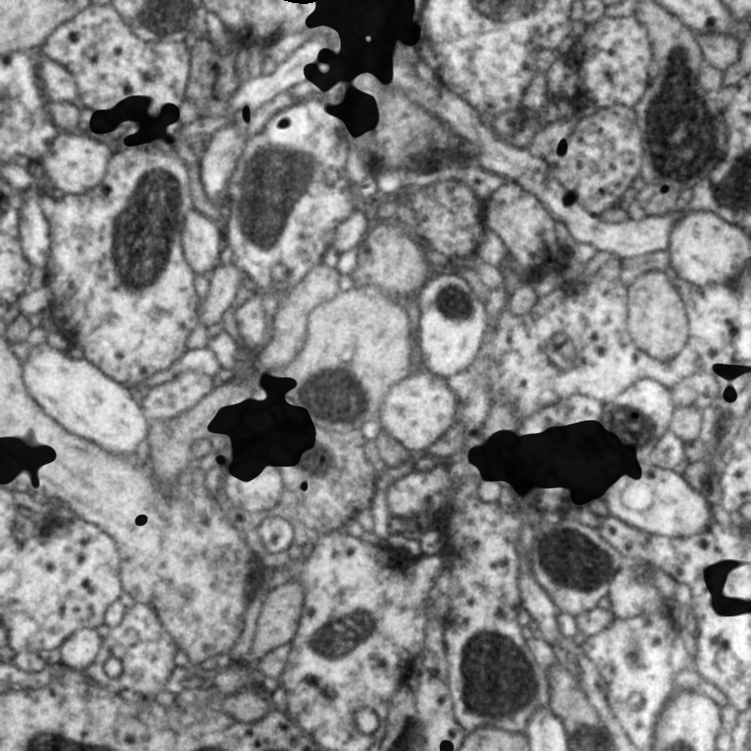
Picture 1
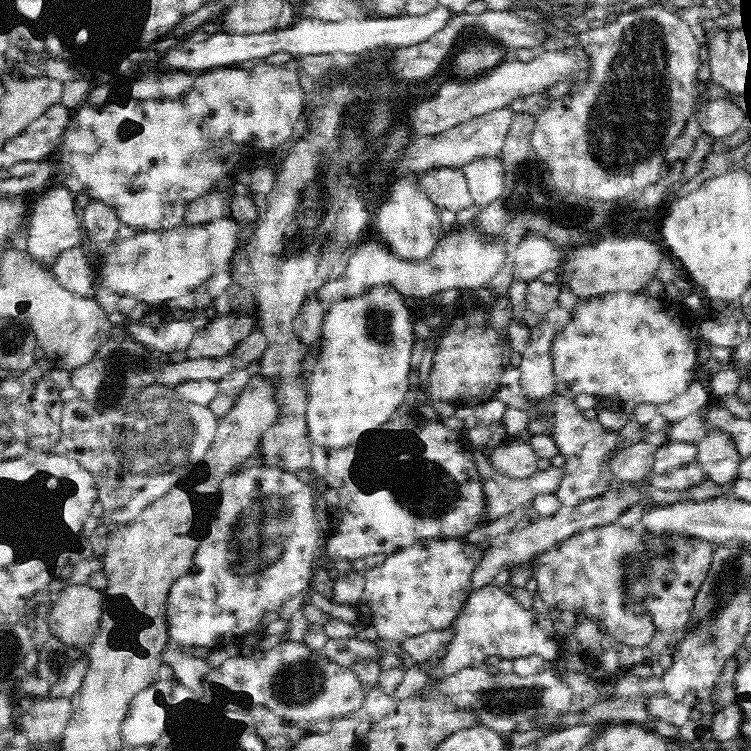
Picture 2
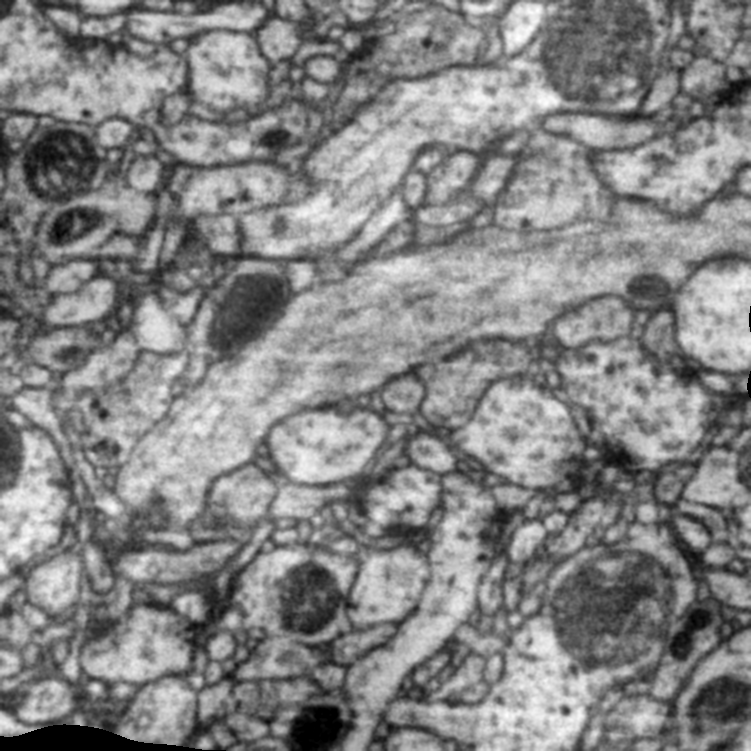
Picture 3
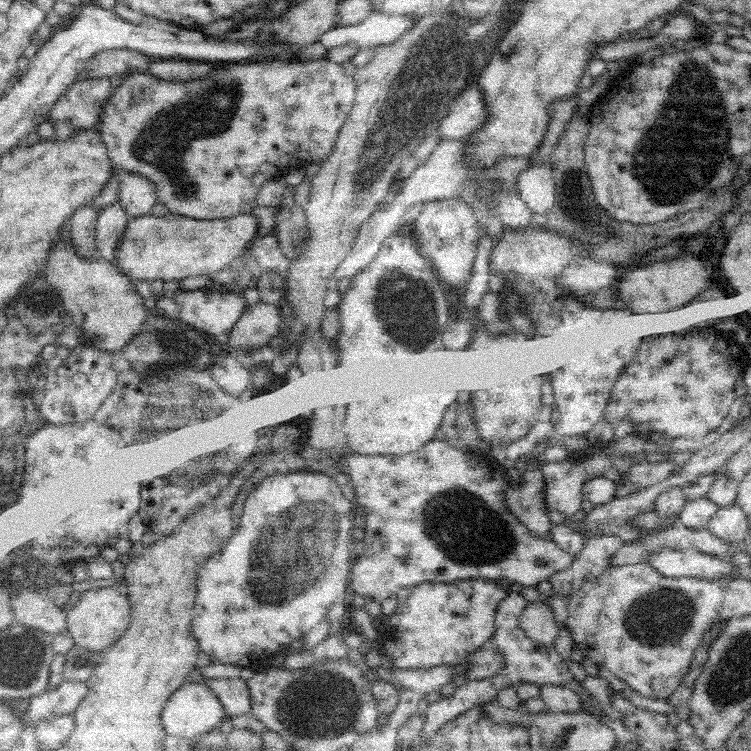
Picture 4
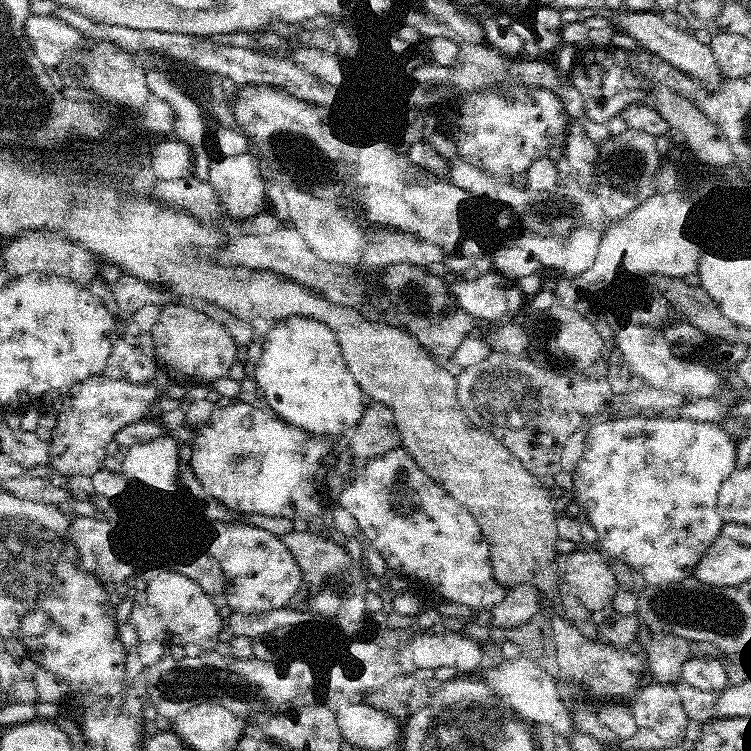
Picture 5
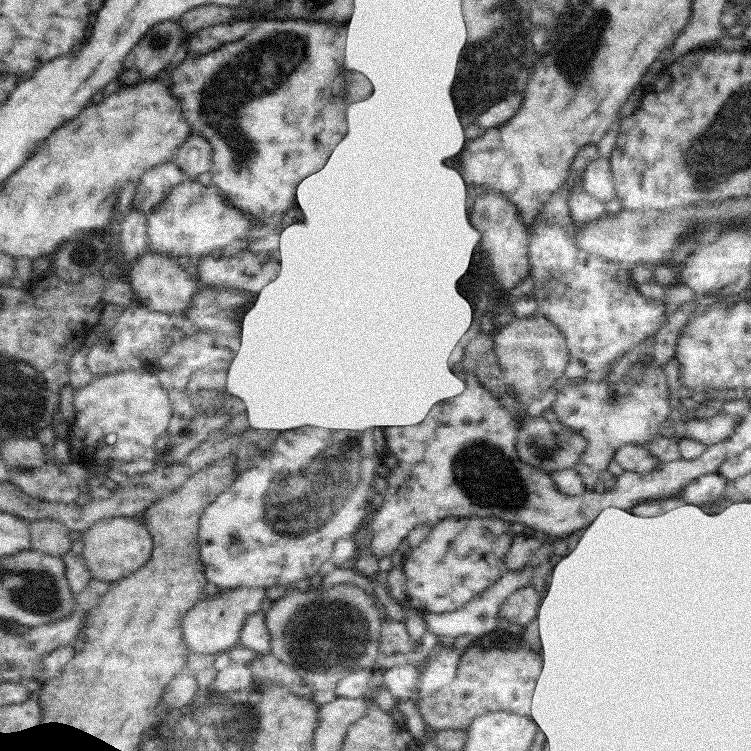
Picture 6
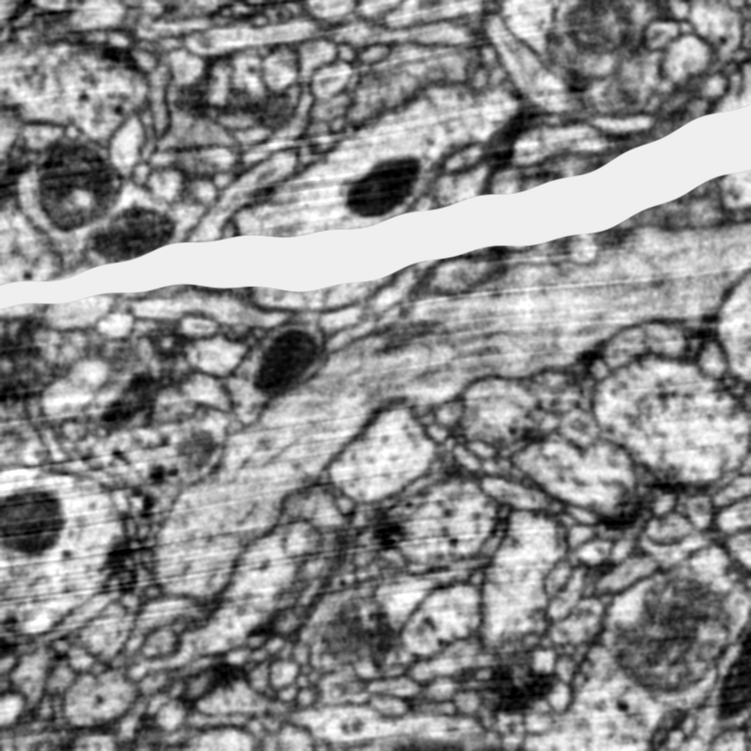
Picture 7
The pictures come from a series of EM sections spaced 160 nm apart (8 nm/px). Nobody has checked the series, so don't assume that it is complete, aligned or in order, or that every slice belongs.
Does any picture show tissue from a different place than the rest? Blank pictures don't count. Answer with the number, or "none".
1

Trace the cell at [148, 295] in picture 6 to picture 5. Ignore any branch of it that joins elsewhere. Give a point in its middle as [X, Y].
[657, 239]

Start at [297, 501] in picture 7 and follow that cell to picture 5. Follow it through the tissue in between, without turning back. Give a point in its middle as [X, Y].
[373, 432]

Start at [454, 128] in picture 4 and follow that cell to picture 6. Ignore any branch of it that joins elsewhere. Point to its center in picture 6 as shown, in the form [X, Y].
[498, 113]

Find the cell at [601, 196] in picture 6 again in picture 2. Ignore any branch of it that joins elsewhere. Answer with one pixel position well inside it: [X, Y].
[485, 177]

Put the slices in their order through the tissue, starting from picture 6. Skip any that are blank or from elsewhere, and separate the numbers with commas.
6, 4, 2, 5, 7, 3

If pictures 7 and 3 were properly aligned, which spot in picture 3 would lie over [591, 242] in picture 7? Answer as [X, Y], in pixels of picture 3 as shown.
[558, 205]

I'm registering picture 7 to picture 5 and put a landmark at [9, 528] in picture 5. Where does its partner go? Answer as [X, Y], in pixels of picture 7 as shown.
[688, 603]

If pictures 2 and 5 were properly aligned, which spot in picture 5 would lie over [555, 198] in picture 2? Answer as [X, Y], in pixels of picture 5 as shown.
[95, 178]

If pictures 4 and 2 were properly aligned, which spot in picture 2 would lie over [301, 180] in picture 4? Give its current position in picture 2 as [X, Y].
[255, 187]

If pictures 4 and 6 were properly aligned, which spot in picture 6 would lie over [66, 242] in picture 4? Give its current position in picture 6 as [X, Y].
[118, 204]

